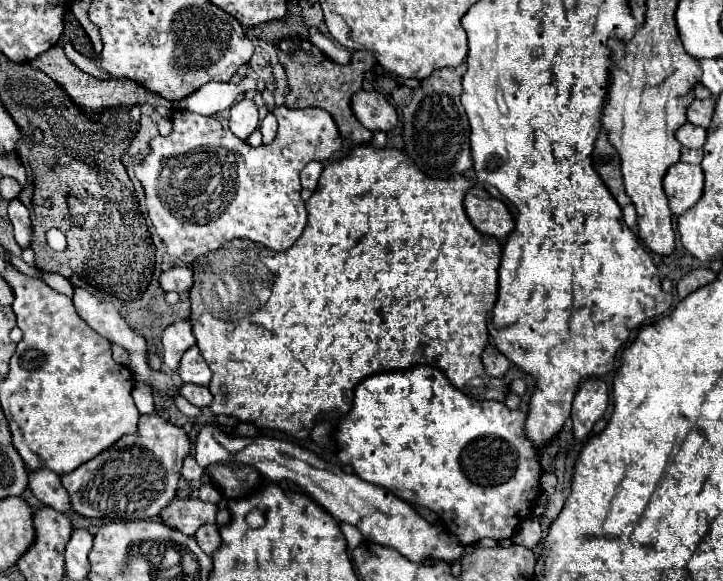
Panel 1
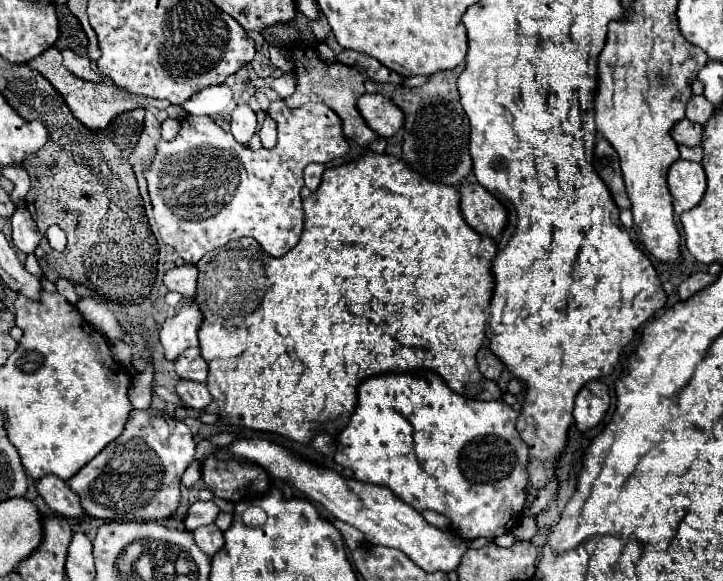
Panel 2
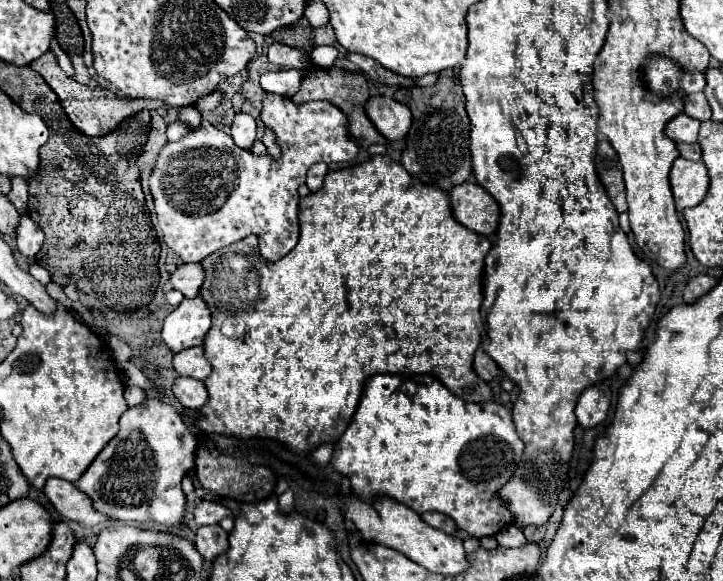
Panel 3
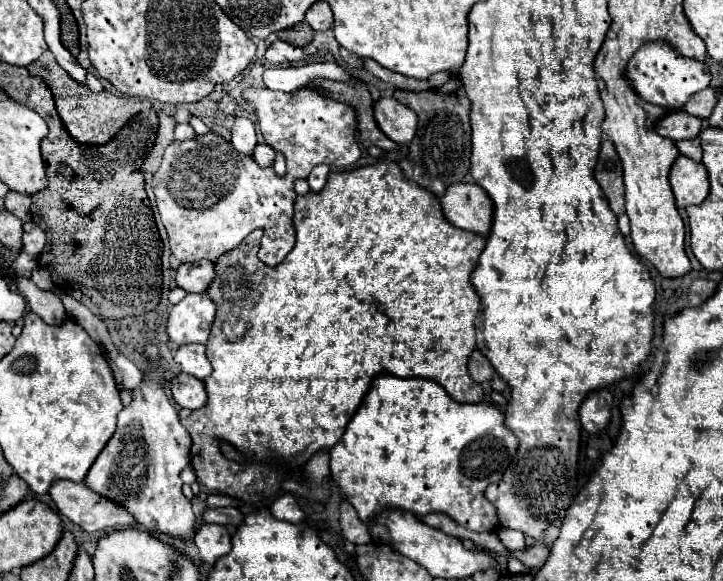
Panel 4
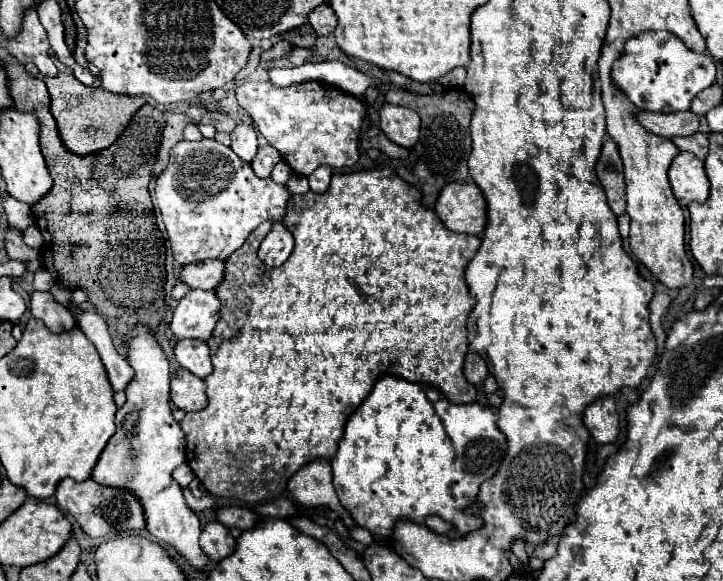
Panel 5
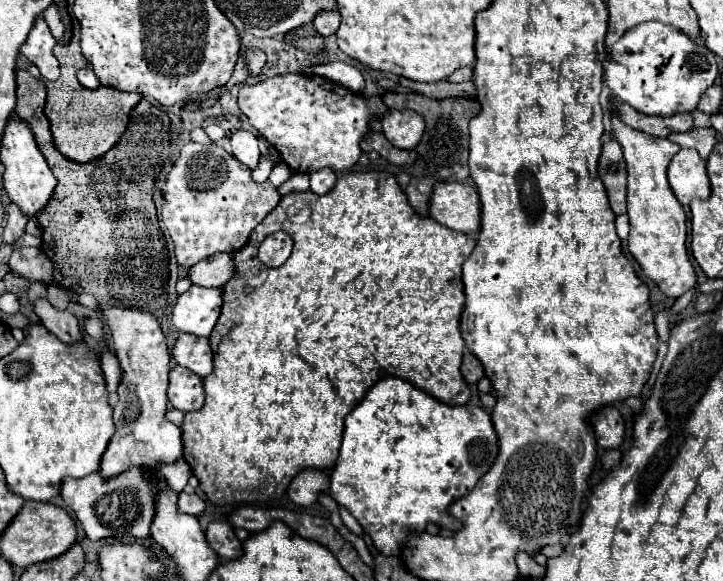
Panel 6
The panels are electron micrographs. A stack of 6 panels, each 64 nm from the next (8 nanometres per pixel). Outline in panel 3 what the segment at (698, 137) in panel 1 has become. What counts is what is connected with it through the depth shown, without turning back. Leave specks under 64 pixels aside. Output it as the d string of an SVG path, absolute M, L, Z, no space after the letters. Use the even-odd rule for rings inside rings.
M680 112L678 116L674 116L666 128L664 128L664 134L674 140L674 142L696 142L698 140L698 130L700 130L700 122L686 116L684 112Z

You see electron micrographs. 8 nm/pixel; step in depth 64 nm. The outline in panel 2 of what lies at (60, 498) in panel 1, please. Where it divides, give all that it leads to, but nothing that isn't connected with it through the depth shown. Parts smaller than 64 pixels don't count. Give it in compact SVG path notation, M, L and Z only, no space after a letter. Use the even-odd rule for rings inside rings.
M44 476L44 480L36 482L38 494L44 498L44 502L60 516L64 518L88 518L86 510L80 504L80 498L76 492L72 492L68 488L68 484L64 480L60 480L58 476Z

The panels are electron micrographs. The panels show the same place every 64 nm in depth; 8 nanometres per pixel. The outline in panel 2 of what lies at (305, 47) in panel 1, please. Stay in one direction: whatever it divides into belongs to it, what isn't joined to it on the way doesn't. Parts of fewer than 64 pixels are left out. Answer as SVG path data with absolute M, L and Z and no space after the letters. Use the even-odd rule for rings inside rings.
M294 50L294 62L296 62L296 68L294 68L294 74L296 74L296 92L286 98L286 104L290 108L298 108L300 104L306 104L306 102L324 102L328 104L340 118L342 118L342 124L344 124L344 136L348 140L354 140L358 142L360 146L368 146L370 142L378 140L380 136L364 122L364 118L360 116L358 112L358 98L366 94L366 88L364 88L364 76L358 68L354 66L344 66L340 62L334 62L334 64L326 64L318 58L318 54L314 52L314 58L310 58L310 54L304 54L304 52L298 52Z

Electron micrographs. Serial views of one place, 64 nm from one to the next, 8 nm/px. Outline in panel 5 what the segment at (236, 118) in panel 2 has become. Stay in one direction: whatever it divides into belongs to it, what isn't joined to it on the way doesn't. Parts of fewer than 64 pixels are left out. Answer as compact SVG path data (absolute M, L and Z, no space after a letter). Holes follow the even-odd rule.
M238 124L234 128L232 136L232 150L244 160L244 162L252 162L258 150L258 140L256 140L256 132L252 126L248 124Z

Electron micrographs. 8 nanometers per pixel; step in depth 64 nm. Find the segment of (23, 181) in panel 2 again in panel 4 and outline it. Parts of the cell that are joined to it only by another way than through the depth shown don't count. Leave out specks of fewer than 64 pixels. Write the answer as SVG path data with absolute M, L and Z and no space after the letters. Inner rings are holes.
M8 192L4 198L4 206L8 208L8 212L16 214L16 218L20 218L22 222L30 222L30 198L24 194L16 194L16 192Z

